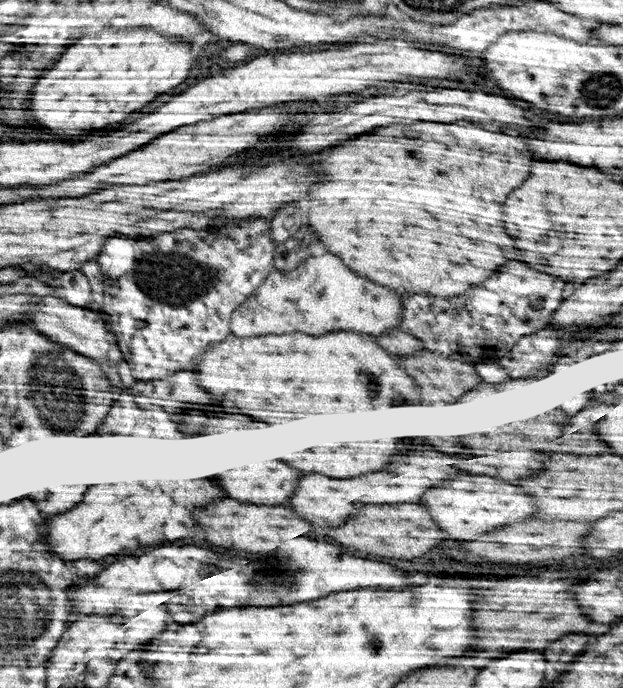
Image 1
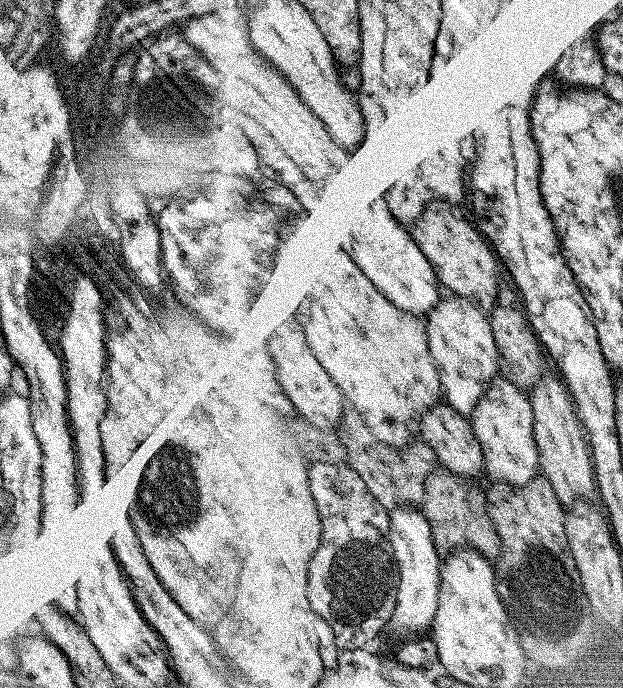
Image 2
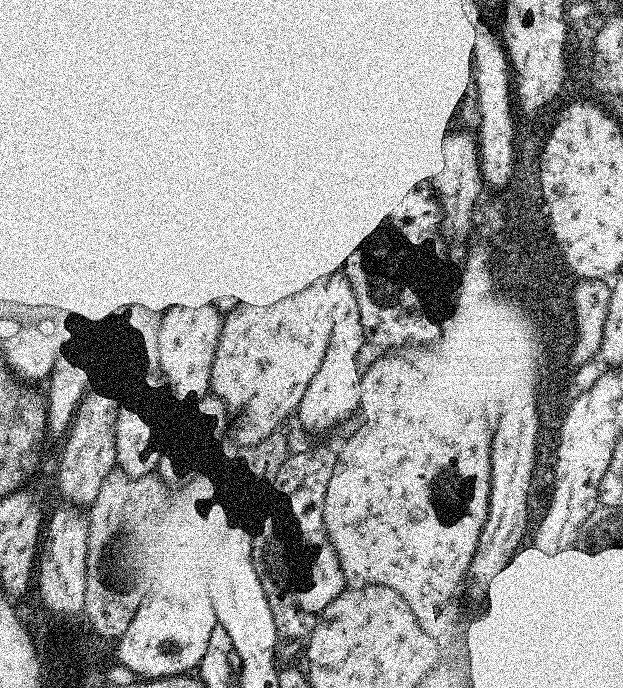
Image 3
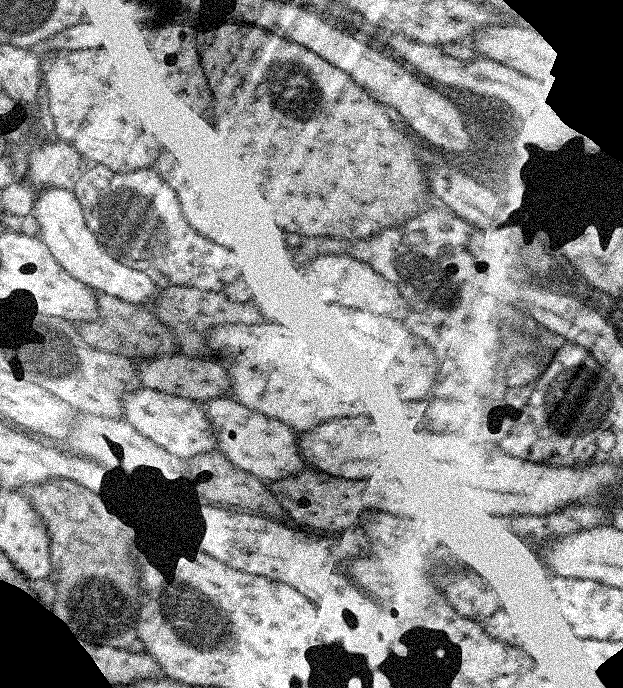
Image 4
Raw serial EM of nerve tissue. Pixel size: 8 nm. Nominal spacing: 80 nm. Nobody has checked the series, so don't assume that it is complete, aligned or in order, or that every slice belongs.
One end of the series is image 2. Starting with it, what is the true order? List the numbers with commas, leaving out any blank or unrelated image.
2, 4, 3, 1

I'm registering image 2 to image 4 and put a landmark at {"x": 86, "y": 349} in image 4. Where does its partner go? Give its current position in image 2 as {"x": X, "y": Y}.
{"x": 510, "y": 560}

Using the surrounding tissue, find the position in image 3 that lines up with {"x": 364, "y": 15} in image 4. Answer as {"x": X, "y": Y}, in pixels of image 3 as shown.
{"x": 554, "y": 486}

